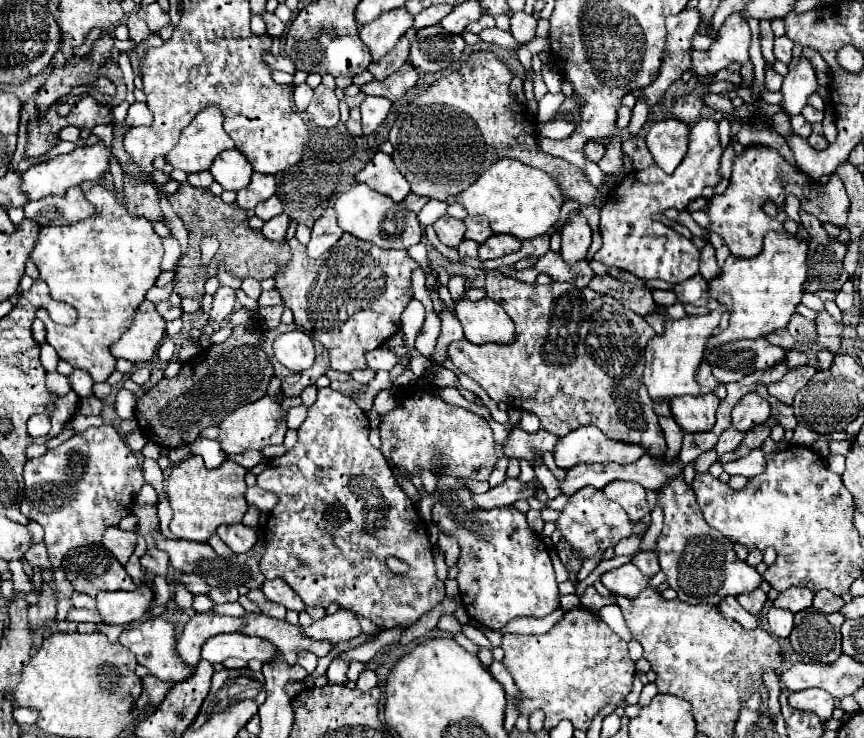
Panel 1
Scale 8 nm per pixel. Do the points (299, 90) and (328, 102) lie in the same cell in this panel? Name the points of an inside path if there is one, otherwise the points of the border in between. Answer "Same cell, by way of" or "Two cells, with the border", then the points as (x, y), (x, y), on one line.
Two cells, with the border (304, 115), (306, 109), (308, 108), (308, 105), (310, 104), (310, 101), (312, 100), (313, 90)

